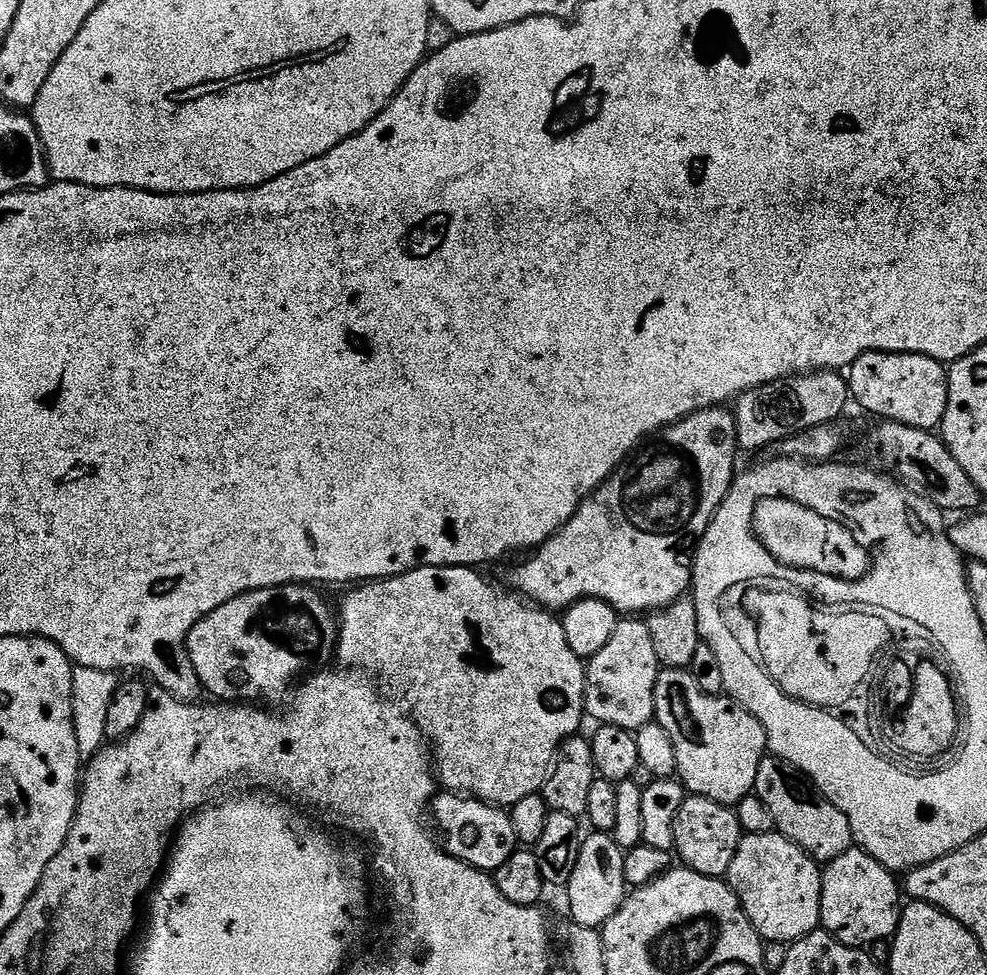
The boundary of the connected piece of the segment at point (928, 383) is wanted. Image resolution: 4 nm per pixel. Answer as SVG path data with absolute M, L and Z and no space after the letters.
M863 352L850 365L846 372L848 390L853 401L856 400L872 416L880 416L881 421L893 420L906 426L936 430L943 425L948 401L948 368L934 358L922 354L905 352Z

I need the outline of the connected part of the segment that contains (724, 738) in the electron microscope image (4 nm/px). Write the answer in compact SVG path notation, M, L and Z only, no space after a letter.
M664 668L660 671L654 690L654 702L655 723L660 724L662 730L670 734L670 742L674 742L676 776L691 795L714 798L714 802L722 802L729 806L735 806L742 798L753 795L758 778L758 766L768 752L766 730L762 730L762 722L758 722L754 714L750 714L727 694L706 694L698 686L698 682L694 682L691 671L683 668Z

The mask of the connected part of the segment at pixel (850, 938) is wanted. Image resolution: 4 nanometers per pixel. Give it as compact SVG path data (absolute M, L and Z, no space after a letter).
M859 846L848 848L838 858L827 861L820 881L820 922L823 931L829 932L838 942L864 948L896 935L902 911L902 888L897 877L869 852Z

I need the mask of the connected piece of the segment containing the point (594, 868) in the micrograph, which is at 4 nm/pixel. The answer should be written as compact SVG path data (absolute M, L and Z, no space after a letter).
M593 831L583 837L580 853L566 886L568 908L575 923L582 928L599 929L622 906L626 895L624 882L624 852L606 832Z

